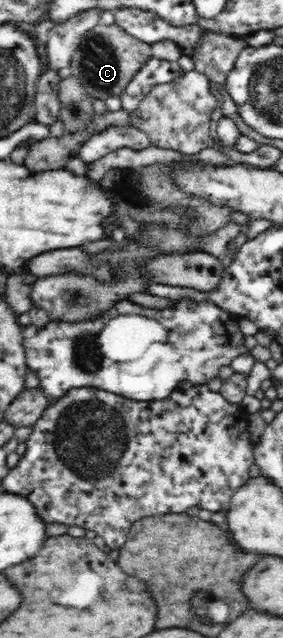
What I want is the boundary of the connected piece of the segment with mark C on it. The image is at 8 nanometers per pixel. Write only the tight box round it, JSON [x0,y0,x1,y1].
[69,23,154,101]

